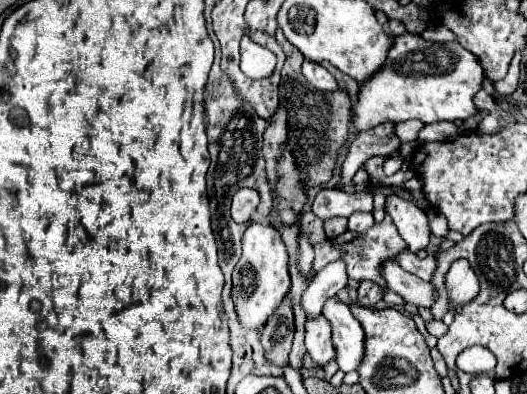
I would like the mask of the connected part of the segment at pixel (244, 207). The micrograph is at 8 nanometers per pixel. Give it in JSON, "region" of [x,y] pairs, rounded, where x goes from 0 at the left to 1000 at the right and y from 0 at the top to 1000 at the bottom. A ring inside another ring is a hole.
{"region":[[[455,477],[440,503],[436,548],[440,548],[444,563],[463,569],[463,563],[474,558],[486,523],[490,523],[490,487],[478,482],[478,477]]]}

